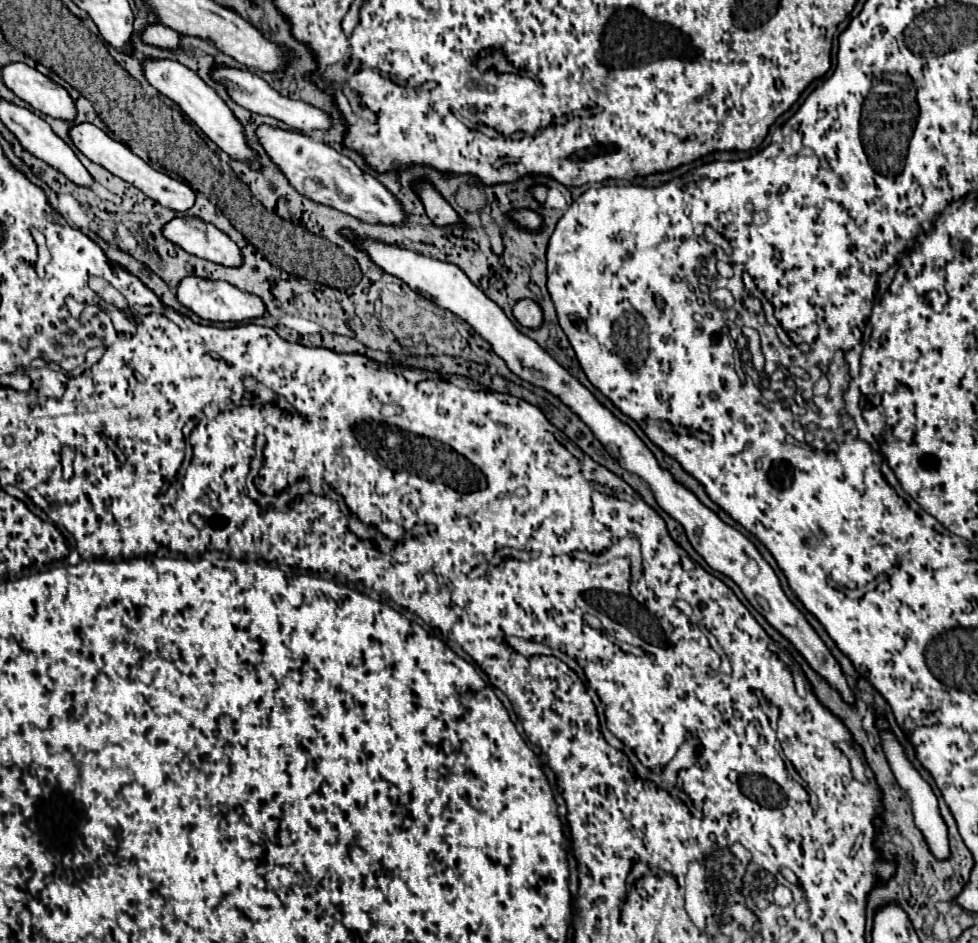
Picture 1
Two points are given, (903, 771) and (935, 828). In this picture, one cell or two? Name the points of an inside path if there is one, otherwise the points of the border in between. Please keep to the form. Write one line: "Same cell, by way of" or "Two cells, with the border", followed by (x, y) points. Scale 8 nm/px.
Same cell, by way of (921, 799)

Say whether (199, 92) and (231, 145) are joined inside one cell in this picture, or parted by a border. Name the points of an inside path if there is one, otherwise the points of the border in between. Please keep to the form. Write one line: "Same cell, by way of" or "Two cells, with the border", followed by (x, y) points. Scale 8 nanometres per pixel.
Same cell, by way of (228, 140)

